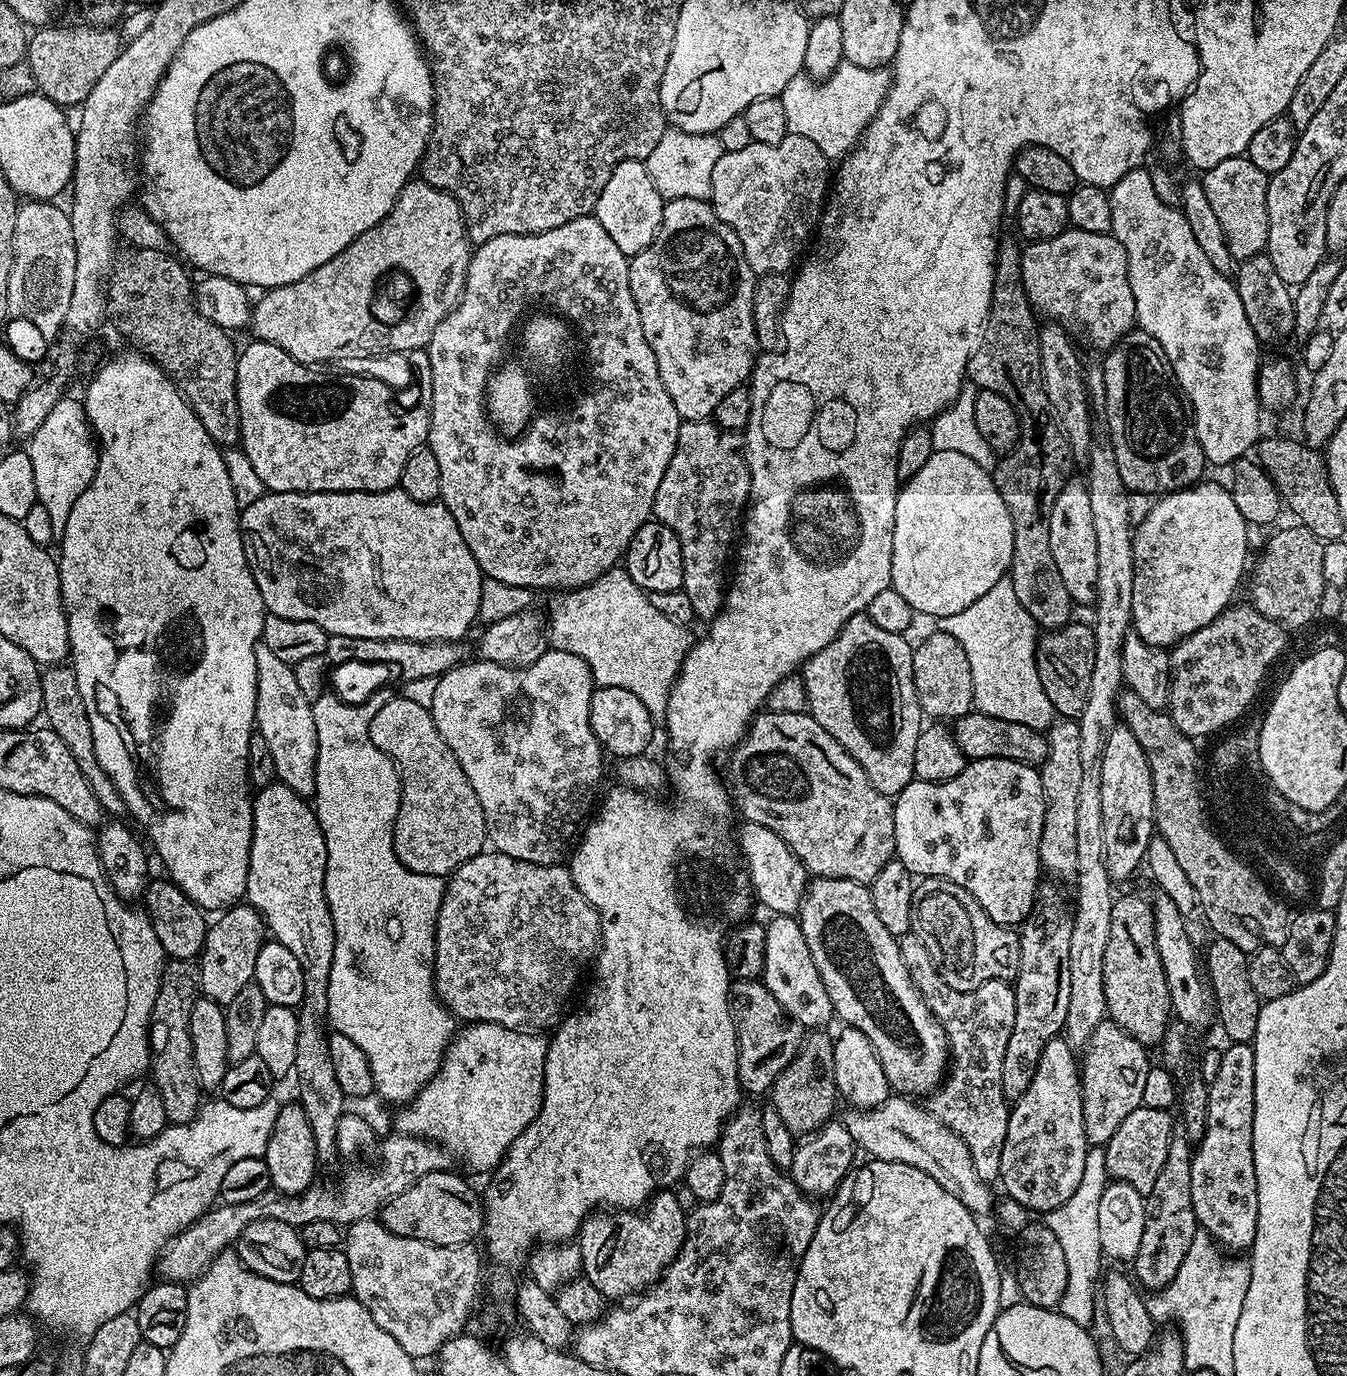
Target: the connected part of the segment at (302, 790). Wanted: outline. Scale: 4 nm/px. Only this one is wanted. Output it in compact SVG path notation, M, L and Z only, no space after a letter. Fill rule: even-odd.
M263 642L256 645L256 723L255 731L266 738L274 757L276 780L305 798L316 794L318 734L314 726L312 701L302 694L294 679L293 665L282 662Z

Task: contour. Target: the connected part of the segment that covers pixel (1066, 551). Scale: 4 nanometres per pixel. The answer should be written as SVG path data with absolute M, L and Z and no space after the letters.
M1069 478L1058 490L1054 498L1054 510L1050 510L1050 554L1054 554L1054 563L1058 565L1058 574L1066 585L1066 594L1070 594L1073 605L1095 605L1098 586L1098 542L1094 535L1094 514L1090 510L1088 485L1083 479Z

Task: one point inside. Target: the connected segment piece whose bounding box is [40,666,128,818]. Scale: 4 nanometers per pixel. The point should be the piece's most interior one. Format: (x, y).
(63, 707)

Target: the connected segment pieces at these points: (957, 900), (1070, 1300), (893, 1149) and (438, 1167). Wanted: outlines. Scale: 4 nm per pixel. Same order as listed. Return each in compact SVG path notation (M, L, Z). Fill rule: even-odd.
M940 876L923 877L910 902L912 932L922 938L942 978L954 990L969 992L987 980L1015 981L1020 937L1015 927L999 924L974 902L974 894Z
M1091 1145L1078 1188L1064 1204L1054 1208L1056 1216L1047 1212L1042 1218L1042 1222L1054 1232L1054 1236L1065 1252L1067 1282L1058 1310L1072 1322L1087 1328L1091 1327L1098 1314L1098 1290L1097 1287L1096 1290L1094 1288L1094 1279L1097 1281L1101 1277L1100 1262L1104 1260L1099 1237L1098 1207L1108 1179L1103 1145Z
M892 1094L889 1095L886 1102L873 1108L849 1107L848 1113L842 1116L842 1122L846 1126L846 1130L850 1130L850 1138L856 1143L857 1149L861 1153L869 1152L867 1155L874 1160L902 1162L906 1166L914 1166L918 1170L930 1174L930 1178L934 1178L934 1182L938 1182L943 1188L950 1190L950 1194L954 1194L962 1202L962 1206L966 1206L972 1213L991 1213L994 1208L992 1192L988 1189L991 1187L978 1178L978 1172L974 1170L974 1162L970 1158L970 1152L966 1150L966 1142L962 1142L962 1138L958 1138L958 1134L954 1134L954 1130L950 1130L945 1124L938 1122L938 1118L934 1118L934 1114L929 1112L927 1107L920 1105L919 1108L912 1100L915 1099L904 1094Z
M391 1135L386 1137L384 1141L381 1139L378 1144L378 1151L380 1150L381 1154L384 1155L384 1161L377 1168L350 1169L340 1180L340 1191L314 1184L299 1196L285 1196L284 1193L279 1193L276 1189L271 1188L251 1202L242 1202L241 1204L221 1203L219 1206L213 1207L205 1212L200 1219L183 1228L168 1243L168 1247L164 1249L158 1261L159 1275L161 1272L164 1275L161 1277L168 1282L191 1282L197 1280L212 1265L214 1258L235 1242L242 1234L242 1230L246 1230L246 1226L250 1226L250 1222L272 1219L286 1221L292 1227L301 1228L306 1222L314 1221L330 1221L341 1226L349 1226L355 1223L356 1220L367 1220L375 1217L388 1201L398 1194L402 1194L402 1190L410 1190L410 1186L414 1186L414 1182L418 1182L418 1178L426 1178L426 1174L443 1172L453 1167L453 1157L441 1145L431 1140L423 1140L420 1136Z

